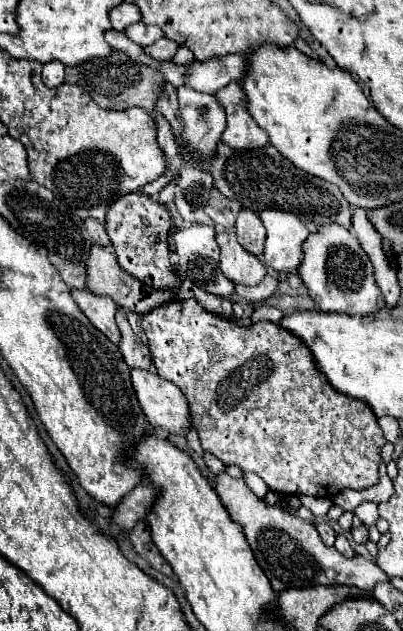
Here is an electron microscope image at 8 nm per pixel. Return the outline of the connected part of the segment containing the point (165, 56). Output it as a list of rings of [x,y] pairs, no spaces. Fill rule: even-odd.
[[[161,38],[161,40],[157,40],[157,42],[149,44],[149,46],[143,46],[143,50],[151,58],[155,58],[155,60],[167,60],[167,62],[173,58],[173,54],[177,52],[177,48],[179,48],[179,44],[173,42],[173,40],[167,40],[167,38]]]

